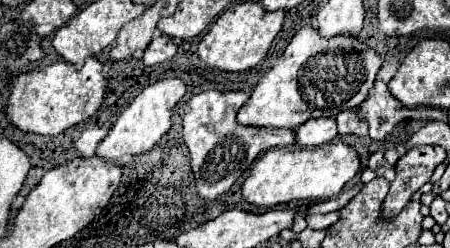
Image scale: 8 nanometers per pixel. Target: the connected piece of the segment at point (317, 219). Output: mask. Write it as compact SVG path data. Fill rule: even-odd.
M338 212L312 214L309 216L309 227L313 230L324 230L339 220Z

